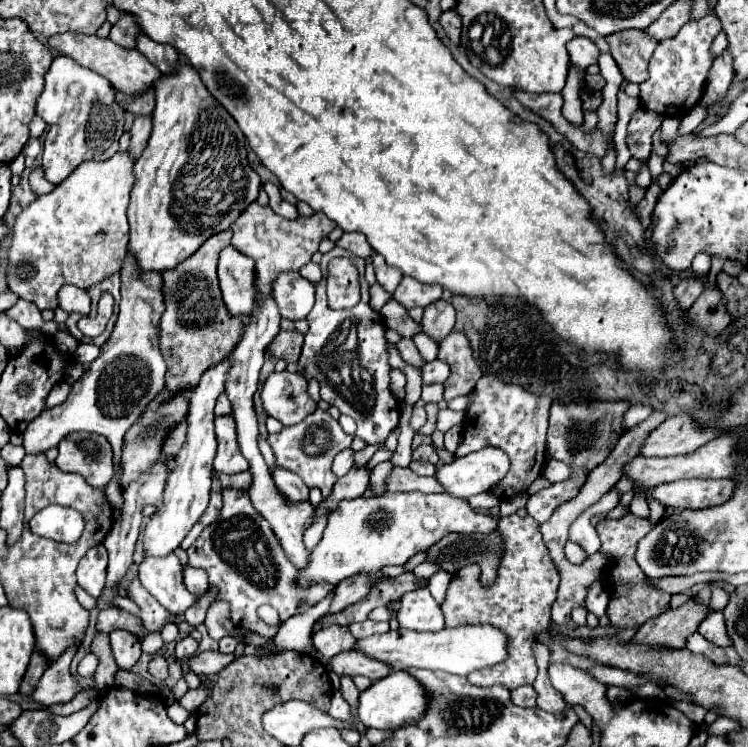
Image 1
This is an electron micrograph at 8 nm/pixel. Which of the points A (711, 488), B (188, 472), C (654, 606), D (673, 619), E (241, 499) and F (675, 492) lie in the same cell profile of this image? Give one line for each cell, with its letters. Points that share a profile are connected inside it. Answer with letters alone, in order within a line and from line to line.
A F
B
C
D
E

